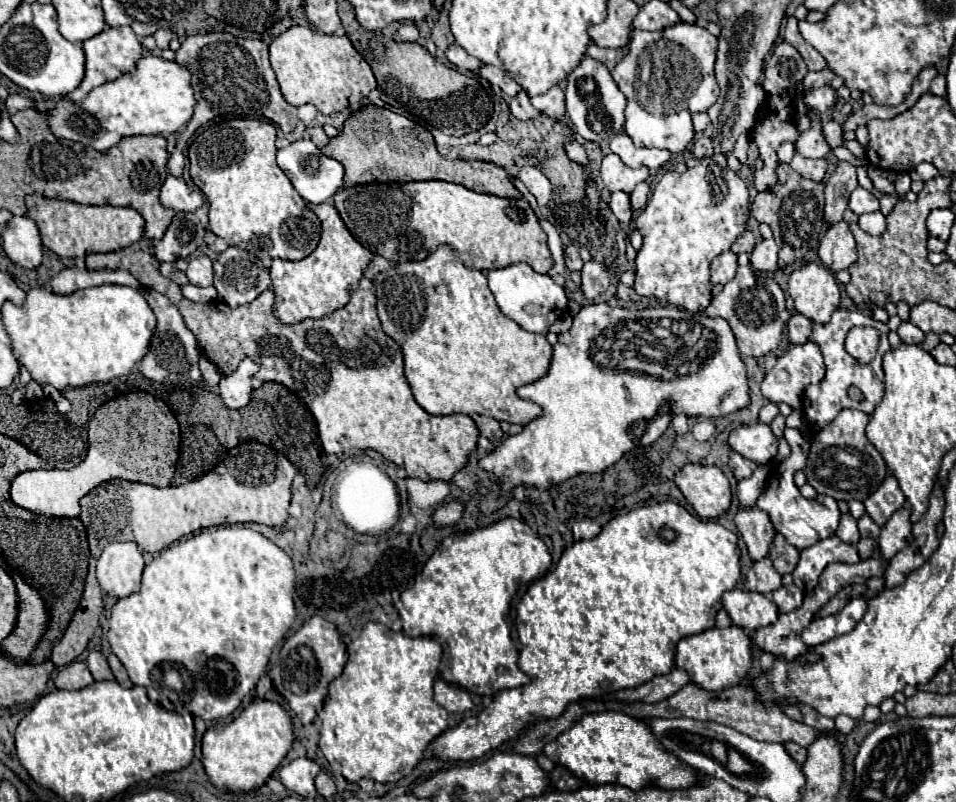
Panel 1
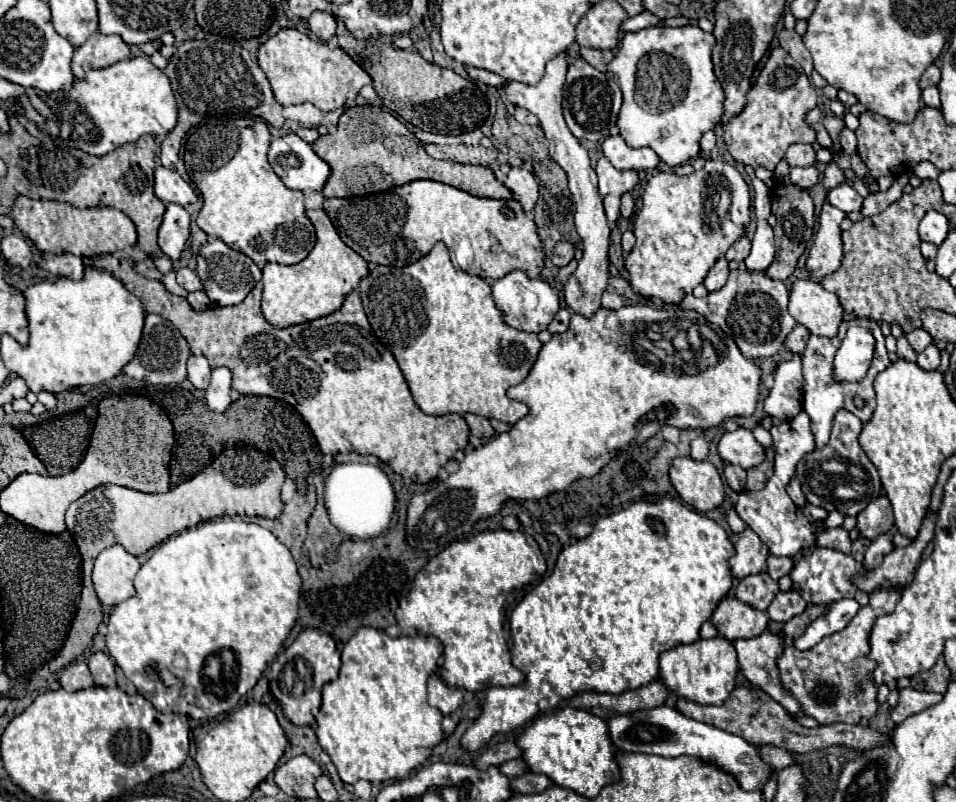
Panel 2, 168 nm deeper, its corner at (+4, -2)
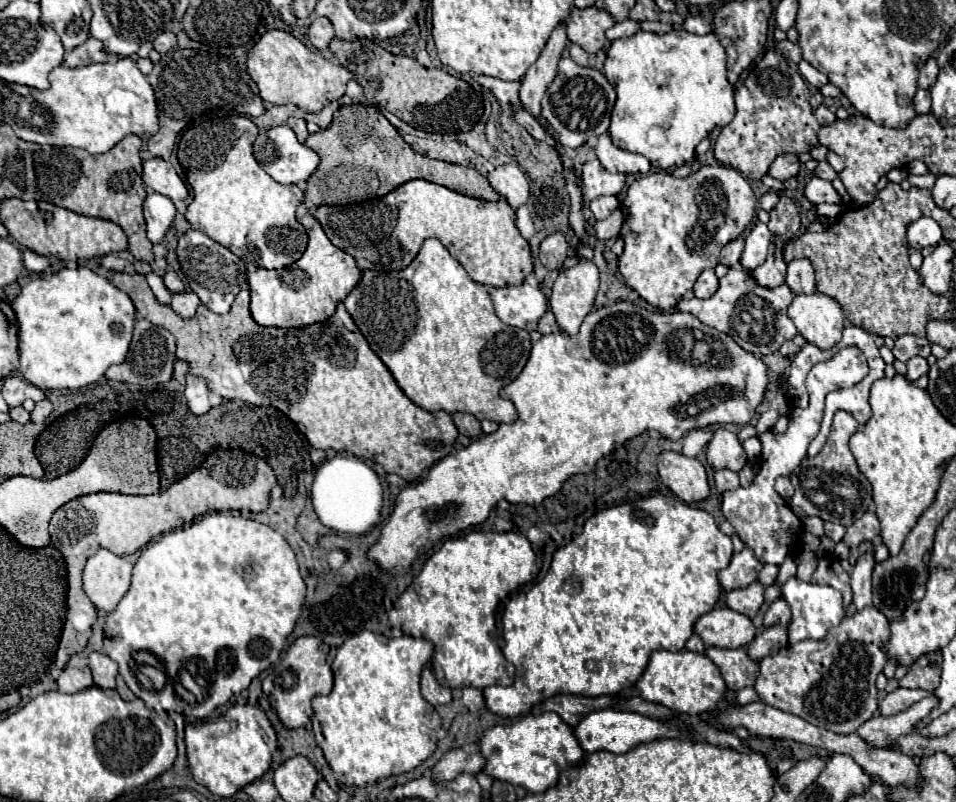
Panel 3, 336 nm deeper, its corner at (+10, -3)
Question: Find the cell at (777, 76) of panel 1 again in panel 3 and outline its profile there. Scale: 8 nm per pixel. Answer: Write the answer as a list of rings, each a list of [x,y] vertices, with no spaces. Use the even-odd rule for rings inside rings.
[[[767,51],[751,69],[741,87],[735,89],[735,117],[721,129],[715,141],[715,157],[749,179],[767,175],[773,159],[781,153],[807,153],[817,145],[821,125],[809,107],[809,89],[799,71],[777,51]]]

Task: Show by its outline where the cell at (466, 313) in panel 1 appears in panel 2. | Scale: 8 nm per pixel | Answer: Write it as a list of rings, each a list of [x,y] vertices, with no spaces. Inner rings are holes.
[[[437,242],[433,250],[415,264],[403,268],[373,266],[361,282],[359,294],[373,332],[395,356],[417,406],[425,414],[441,416],[455,412],[463,416],[471,412],[483,418],[497,418],[507,424],[515,424],[529,414],[525,404],[509,400],[505,392],[509,386],[523,382],[533,368],[541,350],[537,334],[507,326],[493,302],[491,286],[483,278],[455,268],[443,242]]]

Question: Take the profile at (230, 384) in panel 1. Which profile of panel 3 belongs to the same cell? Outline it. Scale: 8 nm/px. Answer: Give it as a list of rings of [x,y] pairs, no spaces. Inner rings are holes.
[[[187,375],[187,385],[185,385],[185,397],[187,397],[187,405],[191,409],[191,413],[195,415],[203,415],[211,409],[211,401],[209,401],[209,387],[207,387],[207,379],[205,377],[195,377],[195,375]]]

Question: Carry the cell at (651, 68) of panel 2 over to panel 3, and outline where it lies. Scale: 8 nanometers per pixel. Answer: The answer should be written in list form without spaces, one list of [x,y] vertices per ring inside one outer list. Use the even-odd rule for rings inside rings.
[[[679,29],[679,31],[671,31],[671,33],[657,35],[657,33],[637,31],[633,37],[615,39],[615,41],[611,41],[611,47],[609,47],[609,51],[607,51],[605,71],[603,71],[603,73],[605,73],[605,77],[611,81],[611,85],[613,85],[615,91],[617,91],[617,103],[615,103],[615,107],[613,107],[613,113],[611,113],[611,127],[609,127],[609,133],[611,133],[611,137],[613,137],[613,143],[615,143],[619,149],[645,155],[655,169],[671,169],[671,167],[679,167],[679,165],[691,161],[691,159],[695,157],[695,147],[699,145],[699,141],[705,139],[715,127],[727,125],[727,123],[731,121],[731,117],[735,115],[733,87],[729,85],[727,75],[725,75],[725,49],[721,47],[719,39],[717,39],[713,33],[695,35],[695,33],[689,33],[689,31],[685,31],[685,29]]]

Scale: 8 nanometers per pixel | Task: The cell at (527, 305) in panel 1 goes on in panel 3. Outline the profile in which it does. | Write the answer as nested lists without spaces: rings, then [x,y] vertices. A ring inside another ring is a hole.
[[[521,283],[517,287],[497,287],[491,293],[497,317],[517,329],[535,331],[537,321],[547,311],[547,299],[539,287]]]

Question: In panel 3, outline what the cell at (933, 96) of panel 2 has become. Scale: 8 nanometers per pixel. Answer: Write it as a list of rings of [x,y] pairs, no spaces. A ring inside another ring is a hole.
[[[919,89],[915,99],[913,99],[913,103],[915,103],[917,113],[929,113],[931,111],[931,95],[929,95],[929,91]]]

